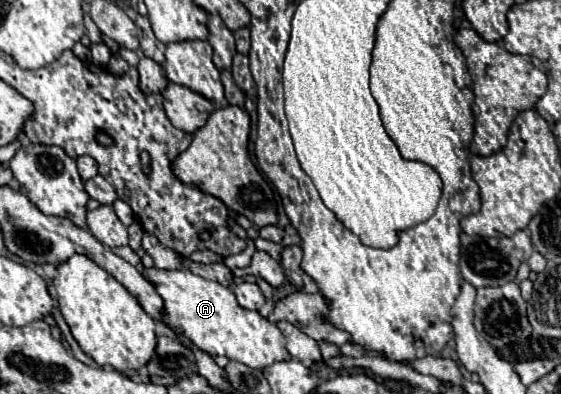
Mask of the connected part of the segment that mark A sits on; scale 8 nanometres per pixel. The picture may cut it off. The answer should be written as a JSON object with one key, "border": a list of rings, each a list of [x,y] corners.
{"border":[[[153,266],[145,268],[141,274],[155,286],[157,294],[163,298],[161,322],[169,326],[179,338],[189,340],[195,348],[207,352],[209,356],[227,356],[229,360],[237,360],[249,368],[259,370],[279,360],[291,360],[279,328],[273,322],[265,320],[259,312],[241,308],[231,288],[195,276],[185,268],[159,270]]]}

